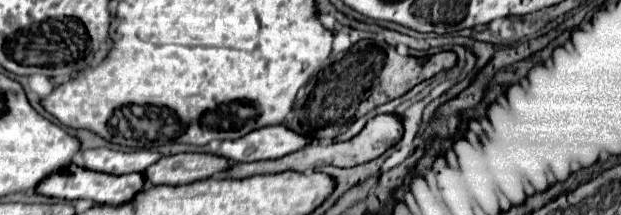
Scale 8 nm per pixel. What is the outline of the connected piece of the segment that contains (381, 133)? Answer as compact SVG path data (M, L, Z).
M384 113L366 123L366 127L350 141L344 143L330 143L322 147L320 143L312 143L296 153L290 153L280 159L270 159L270 161L256 161L256 163L236 163L234 169L226 173L226 177L250 177L250 175L260 175L260 173L282 173L282 171L306 171L306 167L322 167L322 165L336 165L336 167L354 167L368 163L372 159L378 159L384 151L388 151L392 145L396 145L404 135L404 125L402 117L398 113Z

